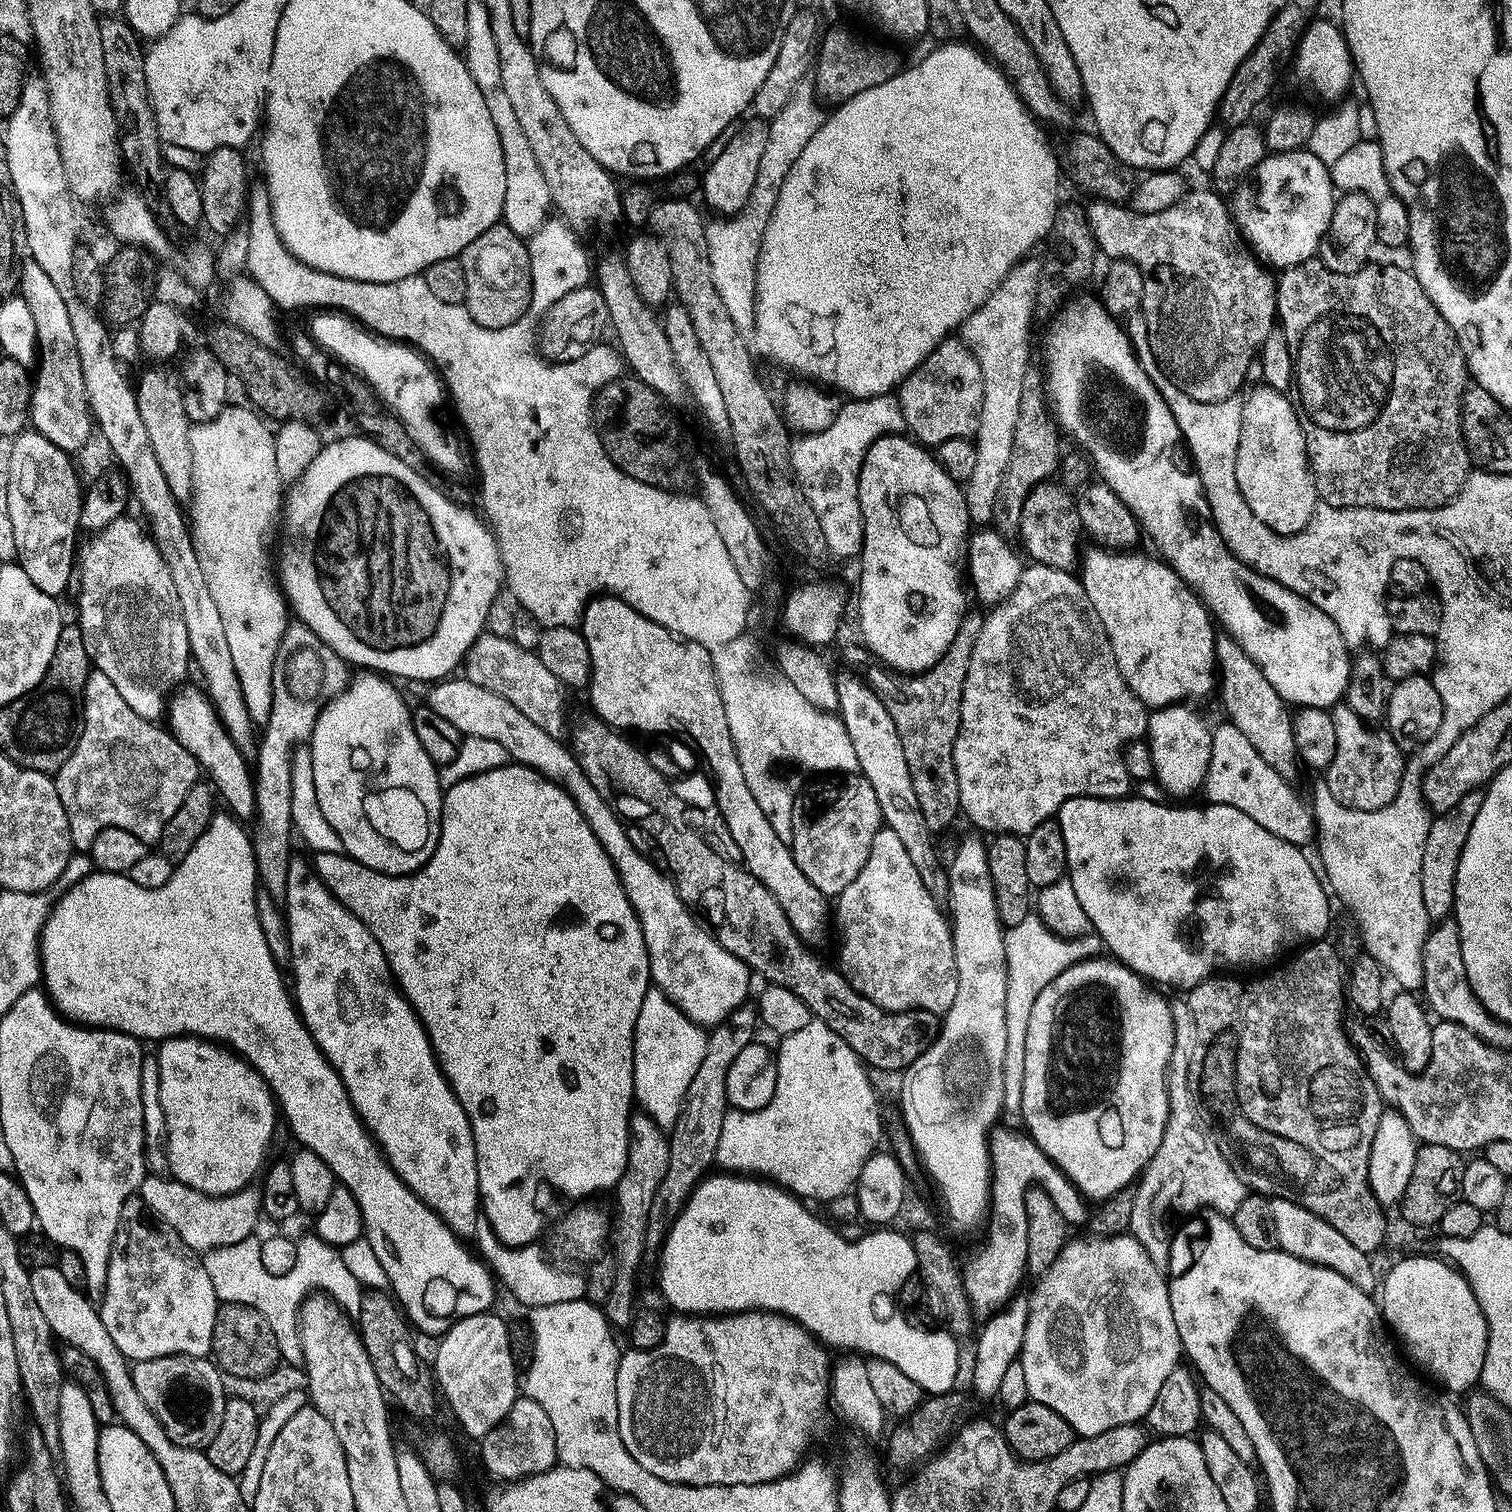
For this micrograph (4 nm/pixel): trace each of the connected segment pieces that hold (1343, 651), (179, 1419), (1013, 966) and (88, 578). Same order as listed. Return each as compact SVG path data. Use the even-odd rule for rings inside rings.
M1079 298L1073 299L1071 303L1069 303L1067 307L1065 307L1063 311L1059 313L1058 318L1060 318L1060 321L1058 321L1057 324L1053 326L1052 333L1050 333L1048 336L1048 345L1046 345L1044 348L1044 362L1042 362L1043 367L1046 369L1047 398L1050 401L1051 411L1054 413L1055 418L1059 423L1059 427L1062 429L1063 435L1067 437L1067 439L1069 436L1069 438L1072 439L1074 443L1076 443L1073 445L1075 445L1075 447L1079 449L1079 451L1087 453L1088 456L1091 457L1092 467L1098 473L1099 479L1103 481L1103 483L1108 484L1112 492L1118 494L1118 496L1122 498L1122 502L1126 502L1126 506L1130 506L1130 510L1133 512L1133 514L1137 516L1137 518L1139 518L1143 531L1147 533L1147 535L1148 535L1148 532L1150 535L1152 535L1153 542L1156 543L1157 546L1160 547L1161 550L1165 552L1165 554L1163 553L1163 555L1167 557L1167 559L1170 561L1171 566L1176 571L1176 573L1178 573L1178 575L1182 577L1182 579L1184 579L1186 583L1188 583L1189 588L1191 588L1192 591L1195 592L1196 595L1199 596L1200 599L1204 601L1205 608L1207 608L1209 612L1215 614L1218 617L1219 623L1222 626L1223 626L1222 623L1224 623L1225 628L1228 630L1227 635L1231 637L1231 639L1235 640L1238 646L1242 646L1242 650L1245 652L1245 654L1247 654L1249 658L1253 660L1254 663L1258 665L1258 667L1260 667L1260 669L1262 670L1262 674L1266 674L1266 678L1270 682L1270 686L1274 686L1274 690L1278 690L1278 694L1284 700L1284 703L1289 706L1299 706L1300 708L1322 708L1325 710L1334 709L1336 705L1339 705L1341 701L1343 701L1345 697L1347 697L1348 687L1350 686L1352 682L1352 661L1354 659L1354 656L1353 656L1353 653L1350 651L1347 642L1345 642L1344 640L1344 635L1340 633L1336 623L1333 622L1331 618L1327 616L1325 612L1322 611L1318 606L1314 606L1313 604L1311 604L1310 601L1305 598L1305 596L1299 596L1297 592L1292 592L1291 589L1287 588L1284 584L1280 583L1280 581L1273 580L1272 577L1264 575L1263 572L1256 571L1256 569L1253 568L1251 564L1246 564L1244 563L1243 560L1239 559L1236 552L1234 552L1232 548L1229 547L1229 544L1227 540L1225 539L1224 533L1214 523L1213 505L1210 503L1209 497L1208 497L1208 500L1206 497L1204 497L1204 487L1206 487L1205 481L1201 479L1201 477L1197 475L1197 473L1194 471L1194 461L1190 455L1189 449L1186 447L1186 437L1184 435L1184 429L1182 427L1181 421L1178 419L1177 413L1174 411L1174 408L1173 408L1174 413L1172 413L1171 406L1168 405L1166 401L1164 401L1163 394L1160 393L1158 389L1156 389L1156 384L1154 381L1151 380L1150 377L1148 377L1147 370L1144 369L1142 365L1140 365L1140 360L1138 357L1136 357L1135 350L1132 349L1131 338L1128 337L1127 334L1124 333L1122 329L1120 329L1121 321L1117 319L1117 317L1113 316L1111 312L1108 312L1107 309L1104 307L1103 303L1101 303L1099 299L1096 299L1096 298L1095 300L1078 300L1078 299Z
M167 1356L153 1360L138 1360L132 1364L132 1377L134 1384L138 1386L138 1394L142 1394L146 1406L154 1410L158 1422L162 1422L175 1444L183 1448L204 1450L214 1442L214 1438L218 1438L218 1430L222 1430L222 1418L226 1418L230 1393L224 1389L225 1377L211 1359L203 1356Z
M1031 914L1016 927L1005 931L1004 945L1007 960L1007 1050L1004 1067L1004 1115L1003 1121L1010 1126L1023 1121L1022 1086L1025 1084L1026 1037L1030 1028L1030 1017L1039 994L1050 986L1050 982L1061 976L1064 966L1071 966L1083 960L1099 959L1106 950L1102 937L1089 932L1078 939L1066 940L1056 936L1040 919Z
M123 518L114 521L109 528L95 533L88 545L83 545L82 555L78 560L78 584L80 580L80 632L84 635L83 651L88 653L88 657L93 662L95 671L106 674L114 686L118 686L118 694L126 698L126 706L134 710L143 720L159 721L165 715L166 709L170 703L170 697L173 695L177 686L183 685L188 676L188 664L193 663L192 651L190 650L190 634L186 634L186 618L182 618L182 602L178 602L178 590L174 590L174 578L170 578L170 570L158 550L156 541L146 531L145 525L139 519L130 520Z

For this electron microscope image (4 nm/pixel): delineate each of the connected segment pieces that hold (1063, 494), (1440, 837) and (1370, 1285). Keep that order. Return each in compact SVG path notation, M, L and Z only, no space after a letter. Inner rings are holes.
M1047 482L1032 492L1024 507L1019 533L1024 536L1022 548L1037 564L1045 564L1063 572L1072 572L1081 563L1080 547L1086 541L1084 523L1073 493L1060 482ZM1080 552L1080 553L1079 553Z
M1485 787L1478 788L1460 800L1452 810L1438 814L1432 821L1430 835L1426 840L1426 851L1422 860L1422 896L1425 915L1434 922L1449 919L1455 911L1457 870L1462 850L1469 841L1470 830L1485 802Z
M1292 1200L1271 1201L1274 1210L1274 1222L1278 1226L1279 1251L1289 1252L1294 1258L1305 1260L1311 1264L1317 1264L1319 1268L1329 1268L1342 1278L1354 1282L1358 1290L1369 1294L1375 1293L1378 1288L1378 1276L1376 1280L1376 1268L1372 1265L1373 1257L1361 1252L1342 1234L1330 1225L1326 1220L1315 1215L1303 1203L1295 1204Z

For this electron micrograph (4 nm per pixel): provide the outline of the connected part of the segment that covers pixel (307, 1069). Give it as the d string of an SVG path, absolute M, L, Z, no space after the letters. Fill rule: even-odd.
M217 814L212 820L212 824L198 838L198 846L190 850L186 859L179 861L174 875L166 886L158 890L142 890L142 886L137 886L128 875L106 874L96 872L86 877L80 884L69 887L61 900L55 901L51 916L44 926L44 934L40 938L40 963L42 965L42 984L48 994L48 999L54 1005L55 1011L61 1017L67 1018L73 1024L79 1024L85 1028L97 1030L111 1030L114 1032L124 1032L128 1036L135 1036L141 1042L156 1040L175 1040L178 1036L191 1036L209 1042L219 1042L235 1052L241 1060L255 1068L256 1073L265 1080L272 1090L272 1095L278 1105L279 1111L288 1119L288 1128L296 1135L296 1140L300 1143L301 1149L318 1154L328 1166L332 1168L332 1173L336 1175L337 1181L343 1187L354 1194L358 1206L362 1210L364 1218L364 1235L374 1246L374 1254L378 1254L378 1262L382 1262L382 1270L386 1270L390 1292L398 1301L405 1317L410 1321L411 1327L417 1333L425 1332L428 1336L443 1338L460 1320L465 1320L471 1316L482 1316L493 1311L496 1304L496 1288L498 1292L498 1281L492 1275L492 1269L484 1263L479 1255L474 1254L467 1248L465 1241L456 1236L446 1222L430 1206L426 1206L398 1178L398 1174L388 1165L388 1160L384 1153L380 1151L379 1144L376 1143L371 1132L364 1126L364 1121L356 1113L356 1107L352 1105L352 1100L348 1096L346 1086L342 1078L334 1070L334 1066L324 1056L324 1051L314 1042L310 1030L304 1025L304 1018L300 1014L300 1009L294 1003L293 993L284 985L285 974L277 964L274 954L271 953L270 945L266 942L266 936L262 930L262 922L259 921L259 906L257 902L258 885L262 877L256 867L256 850L253 837L250 835L243 823L231 814Z

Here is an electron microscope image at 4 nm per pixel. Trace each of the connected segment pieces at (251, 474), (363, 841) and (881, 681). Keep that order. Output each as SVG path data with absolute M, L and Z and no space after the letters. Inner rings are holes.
M229 406L218 418L208 424L197 424L192 429L196 494L191 505L193 508L192 514L190 510L190 520L194 527L196 553L202 562L206 582L210 582L210 590L217 594L236 591L236 596L240 599L236 605L227 604L224 598L218 599L218 611L221 612L222 622L226 626L226 639L229 640L230 651L234 654L234 670L238 670L242 694L250 702L261 700L268 704L272 700L272 692L274 693L276 657L280 655L284 635L290 627L290 608L279 587L273 586L269 590L268 600L264 596L248 596L248 592L264 592L274 584L274 556L268 553L268 543L272 540L272 531L275 528L277 531L278 521L282 516L282 483L278 472L277 437L251 407L245 407Z
M360 674L341 696L319 709L310 732L310 751L318 806L322 806L326 822L334 826L334 834L342 838L344 852L375 872L387 876L413 876L427 866L438 850L445 789L440 786L438 766L430 754L426 754L422 742L418 742L412 725L413 709L408 708L395 686L383 675Z
M965 615L958 635L950 646L948 655L938 667L923 675L913 675L908 680L908 696L912 700L899 700L892 696L896 684L887 676L887 671L876 676L874 689L884 701L894 718L898 738L902 738L902 750L906 754L906 766L910 766L910 778L914 782L914 794L918 794L918 806L926 818L926 826L933 834L944 832L952 819L961 815L960 791L956 767L952 761L956 734L960 729L960 711L964 697L964 681L968 677L968 657L980 633L981 617Z

